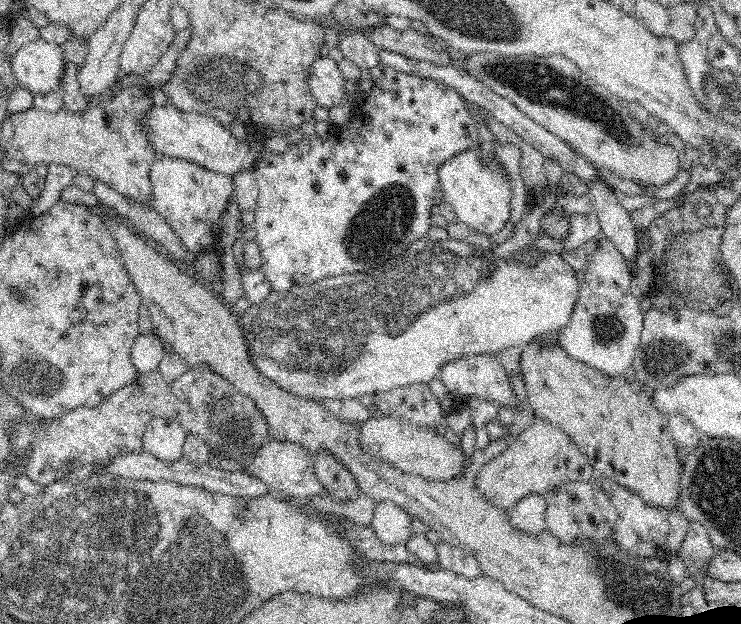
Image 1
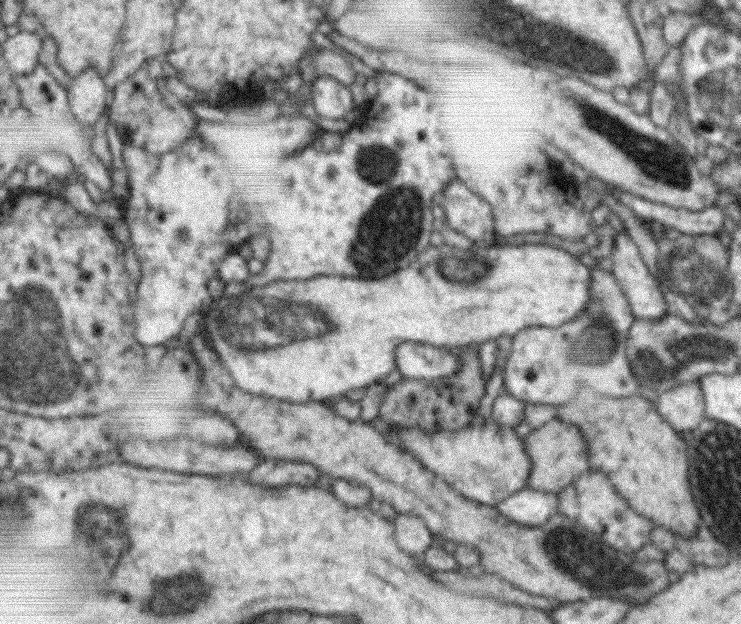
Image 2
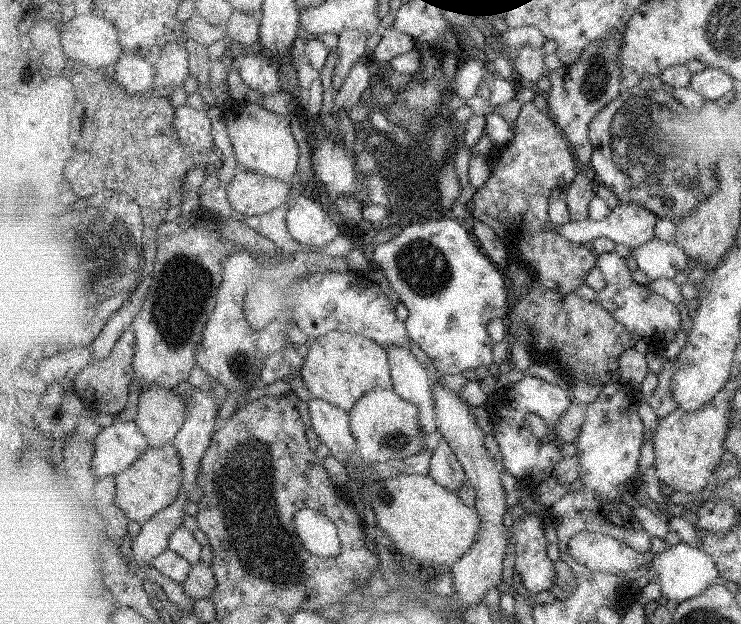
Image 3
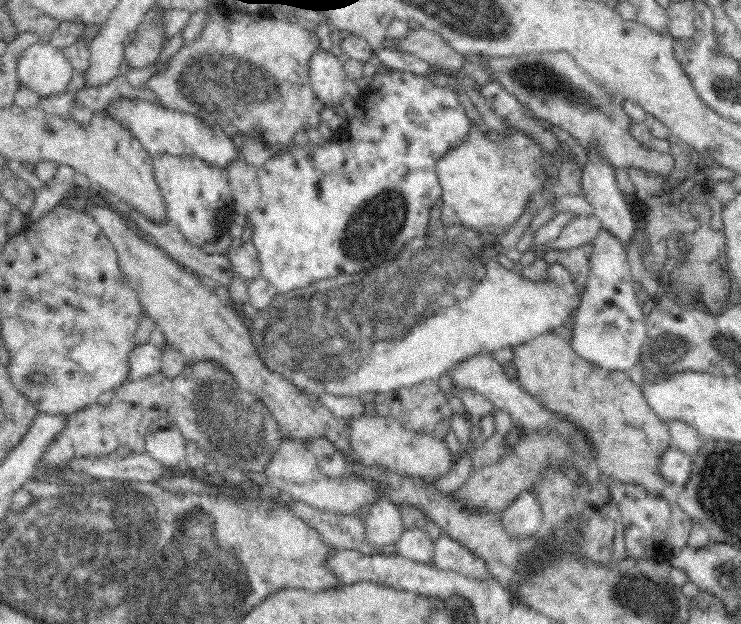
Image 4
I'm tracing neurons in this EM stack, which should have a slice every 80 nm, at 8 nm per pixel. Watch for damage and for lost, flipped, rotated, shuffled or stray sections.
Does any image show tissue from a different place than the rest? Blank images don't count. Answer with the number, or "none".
3

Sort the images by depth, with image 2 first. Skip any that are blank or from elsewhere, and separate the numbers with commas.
2, 1, 4

